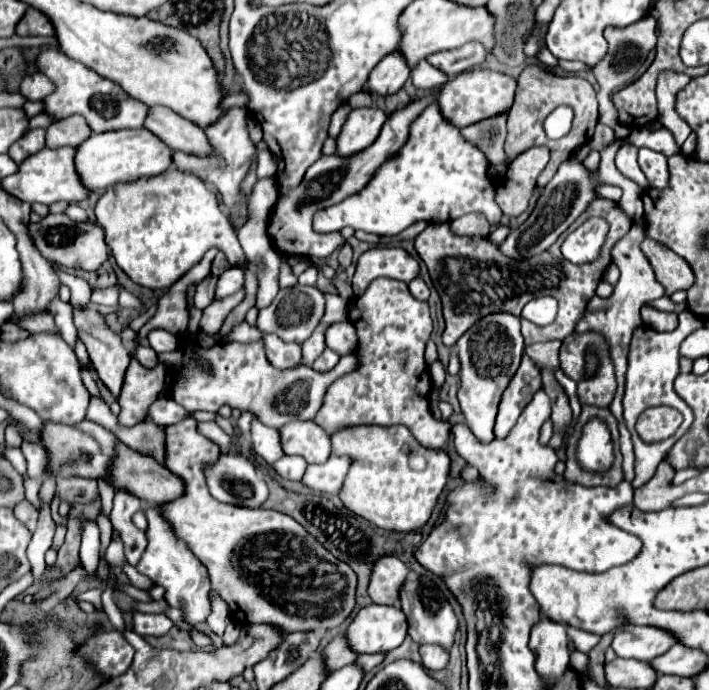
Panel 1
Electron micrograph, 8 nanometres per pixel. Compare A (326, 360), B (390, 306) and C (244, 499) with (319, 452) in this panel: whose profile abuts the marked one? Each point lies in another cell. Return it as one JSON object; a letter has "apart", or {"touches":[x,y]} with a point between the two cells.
{"A":"apart","B":{"touches":[321,427]},"C":"apart"}

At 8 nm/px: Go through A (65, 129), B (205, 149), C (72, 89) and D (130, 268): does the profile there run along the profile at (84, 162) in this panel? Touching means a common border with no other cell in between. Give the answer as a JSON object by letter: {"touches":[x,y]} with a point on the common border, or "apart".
{"A":{"touches":[83,141]},"B":{"touches":[158,137]},"C":{"touches":[118,129]},"D":{"touches":[137,179]}}

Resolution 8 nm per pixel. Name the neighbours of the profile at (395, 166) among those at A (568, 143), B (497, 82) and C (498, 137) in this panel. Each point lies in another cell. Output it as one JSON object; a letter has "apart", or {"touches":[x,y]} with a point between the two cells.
{"A":{"touches":[490,174]},"B":{"touches":[444,117]},"C":{"touches":[474,145]}}

